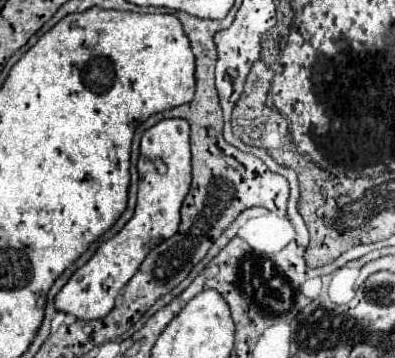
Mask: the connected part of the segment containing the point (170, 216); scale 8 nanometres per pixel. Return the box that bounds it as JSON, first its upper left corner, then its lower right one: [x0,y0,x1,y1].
[55,118,191,319]

